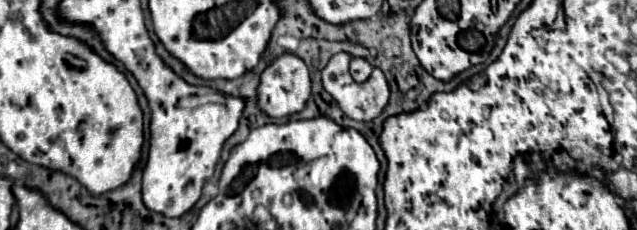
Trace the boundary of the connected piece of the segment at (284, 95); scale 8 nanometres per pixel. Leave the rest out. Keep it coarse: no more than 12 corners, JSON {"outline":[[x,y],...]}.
{"outline":[[282,55],[260,75],[258,107],[270,117],[302,111],[310,73]]}

